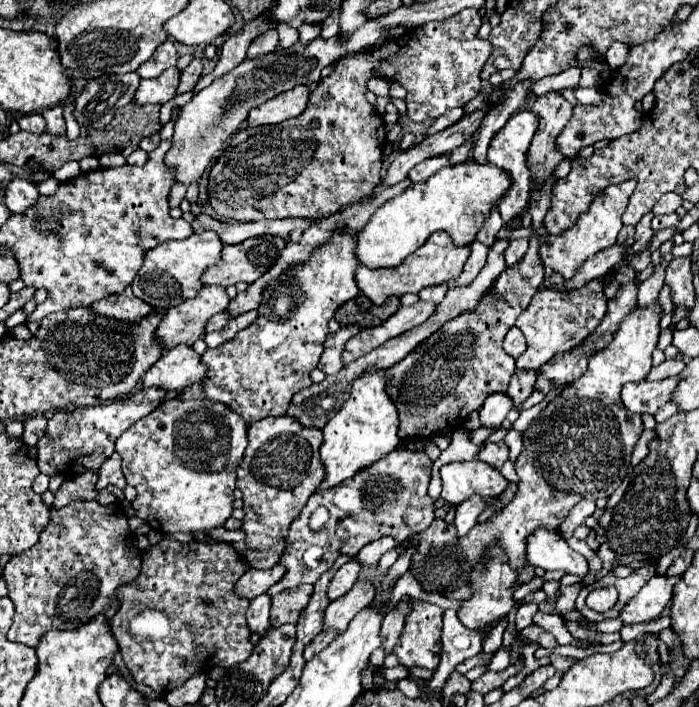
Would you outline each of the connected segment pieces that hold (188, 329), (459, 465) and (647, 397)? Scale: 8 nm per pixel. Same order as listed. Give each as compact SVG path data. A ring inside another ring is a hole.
M202 286L200 294L196 298L184 300L178 306L172 306L166 310L160 326L158 326L158 340L164 344L166 350L188 344L192 346L202 334L206 322L218 314L224 312L230 298L226 294L226 288L222 286Z
M468 460L468 462L450 462L440 468L442 476L442 494L440 498L458 506L472 494L480 494L482 498L496 498L508 488L508 480L492 470L486 462Z
M664 378L660 382L630 382L622 386L620 398L626 410L634 414L656 414L656 410L670 400L676 386L678 378Z

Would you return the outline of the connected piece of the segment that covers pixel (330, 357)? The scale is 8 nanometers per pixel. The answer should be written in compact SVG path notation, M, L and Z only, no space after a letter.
M344 326L334 334L328 334L326 342L324 342L324 354L322 354L322 364L318 364L318 368L324 374L338 374L338 370L344 366L342 362L342 352L344 352L344 344L356 336L362 328L360 326Z

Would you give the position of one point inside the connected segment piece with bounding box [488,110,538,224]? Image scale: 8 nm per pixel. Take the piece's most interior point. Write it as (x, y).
(508, 148)

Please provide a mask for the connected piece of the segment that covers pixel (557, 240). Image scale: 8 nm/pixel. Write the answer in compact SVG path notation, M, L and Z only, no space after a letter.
M626 180L614 186L606 186L590 204L590 208L580 214L580 218L576 220L576 224L572 228L568 228L562 234L539 236L531 227L520 227L520 230L511 230L511 228L504 226L497 234L498 239L510 236L510 239L527 238L531 237L540 238L540 256L542 256L542 264L550 266L552 270L560 272L564 278L572 278L572 274L576 272L576 268L590 256L594 256L596 252L614 246L616 244L616 236L622 228L622 214L628 206L628 198L632 196L632 190L636 188L636 180Z

